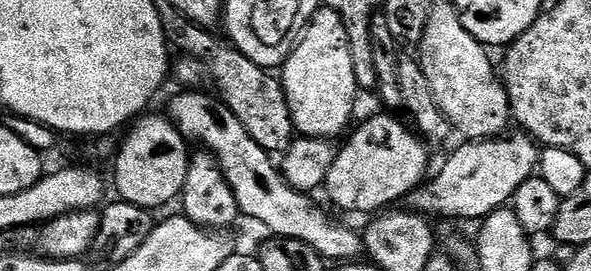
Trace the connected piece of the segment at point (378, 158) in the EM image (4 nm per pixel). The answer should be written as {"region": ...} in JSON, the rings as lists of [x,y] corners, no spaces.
{"region":[[[381,112],[368,118],[341,142],[336,163],[332,163],[332,171],[328,171],[324,193],[338,209],[374,215],[393,206],[390,204],[401,197],[402,200],[409,198],[427,180],[426,168],[430,165],[427,142],[398,115]]]}

